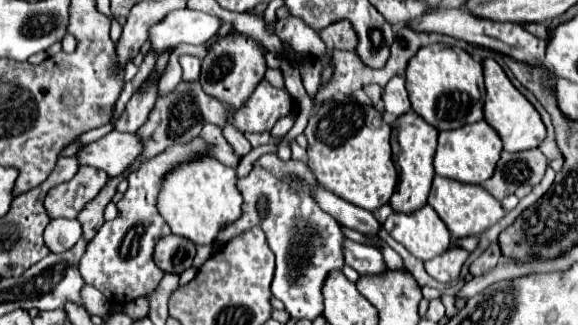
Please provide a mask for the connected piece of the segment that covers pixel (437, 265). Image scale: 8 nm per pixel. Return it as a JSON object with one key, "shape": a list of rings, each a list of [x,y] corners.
{"shape":[[[452,245],[446,253],[426,261],[426,271],[430,277],[434,277],[436,281],[440,283],[452,283],[460,277],[460,269],[464,265],[464,261],[468,259],[468,251],[458,247],[458,245]]]}

